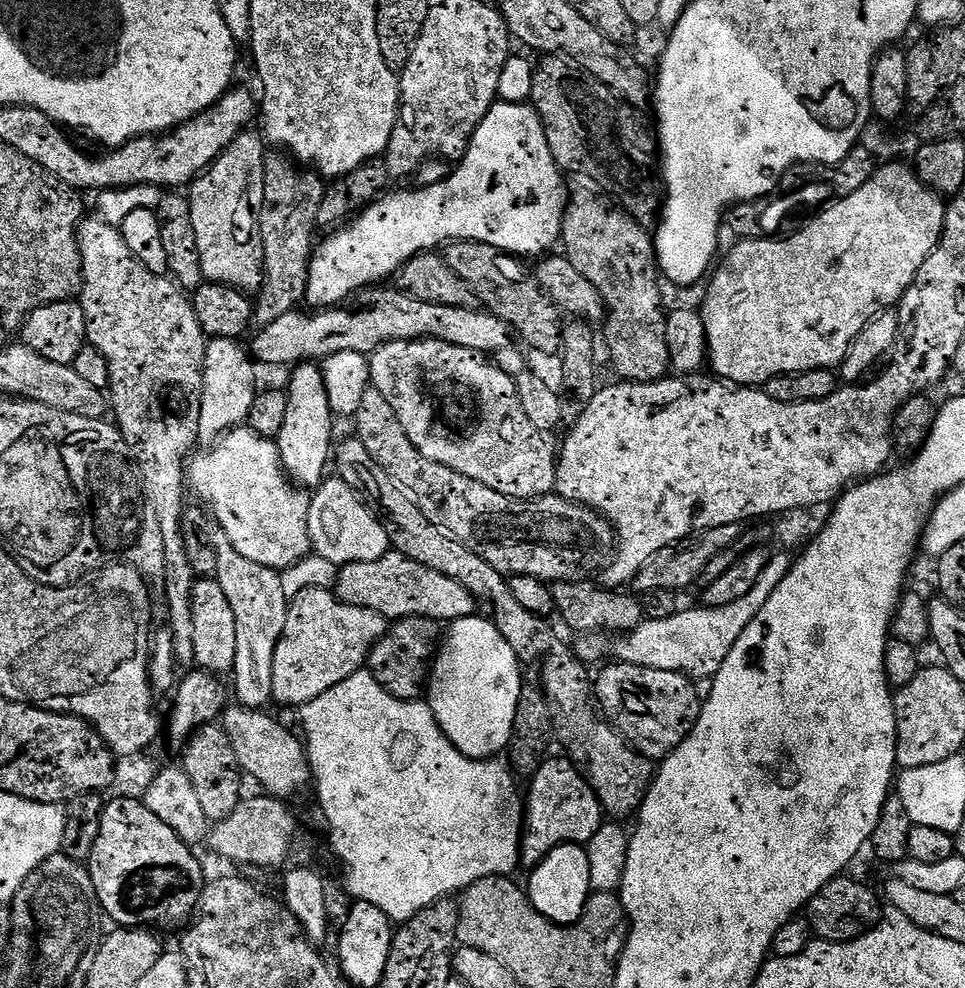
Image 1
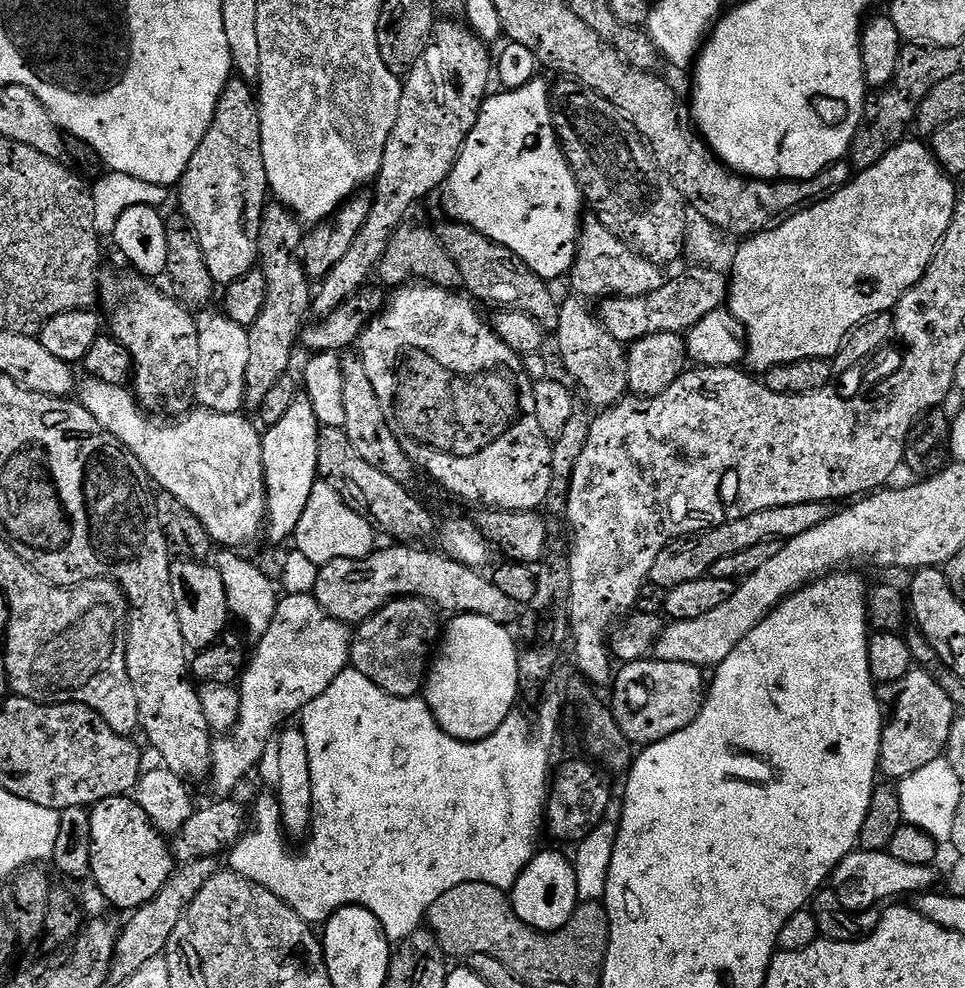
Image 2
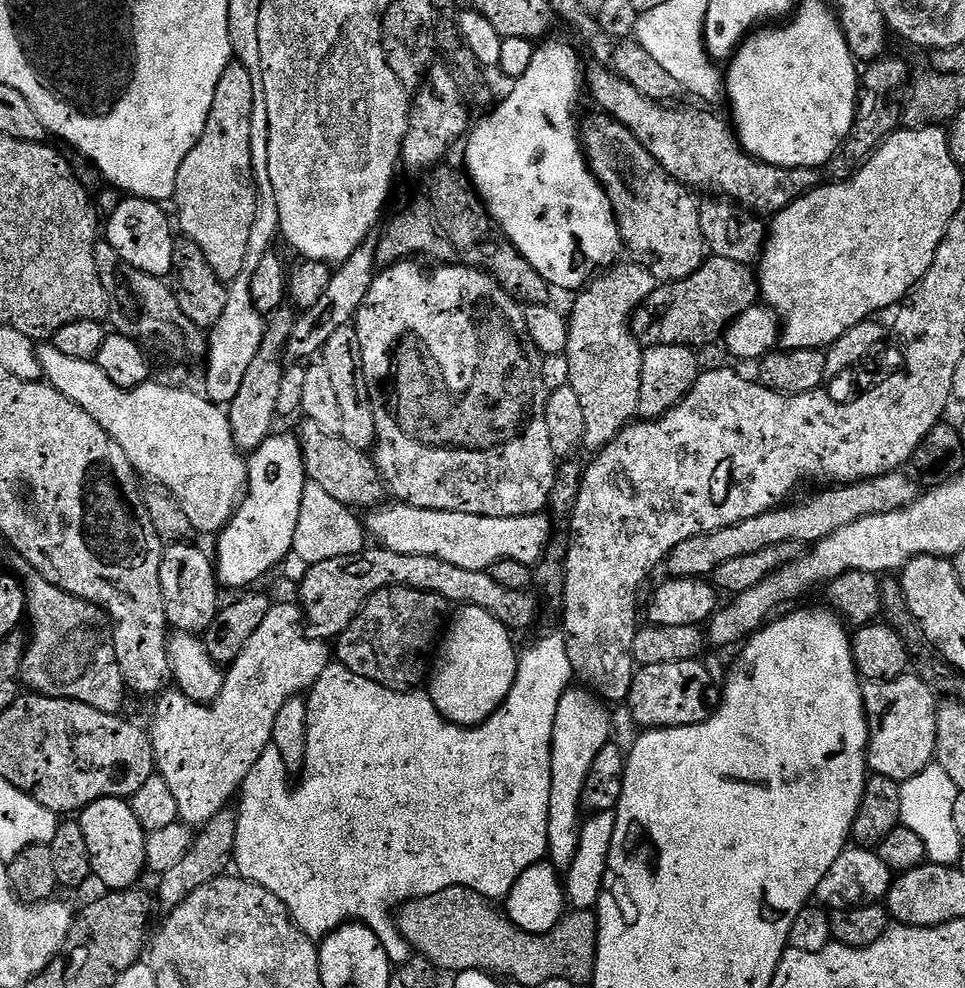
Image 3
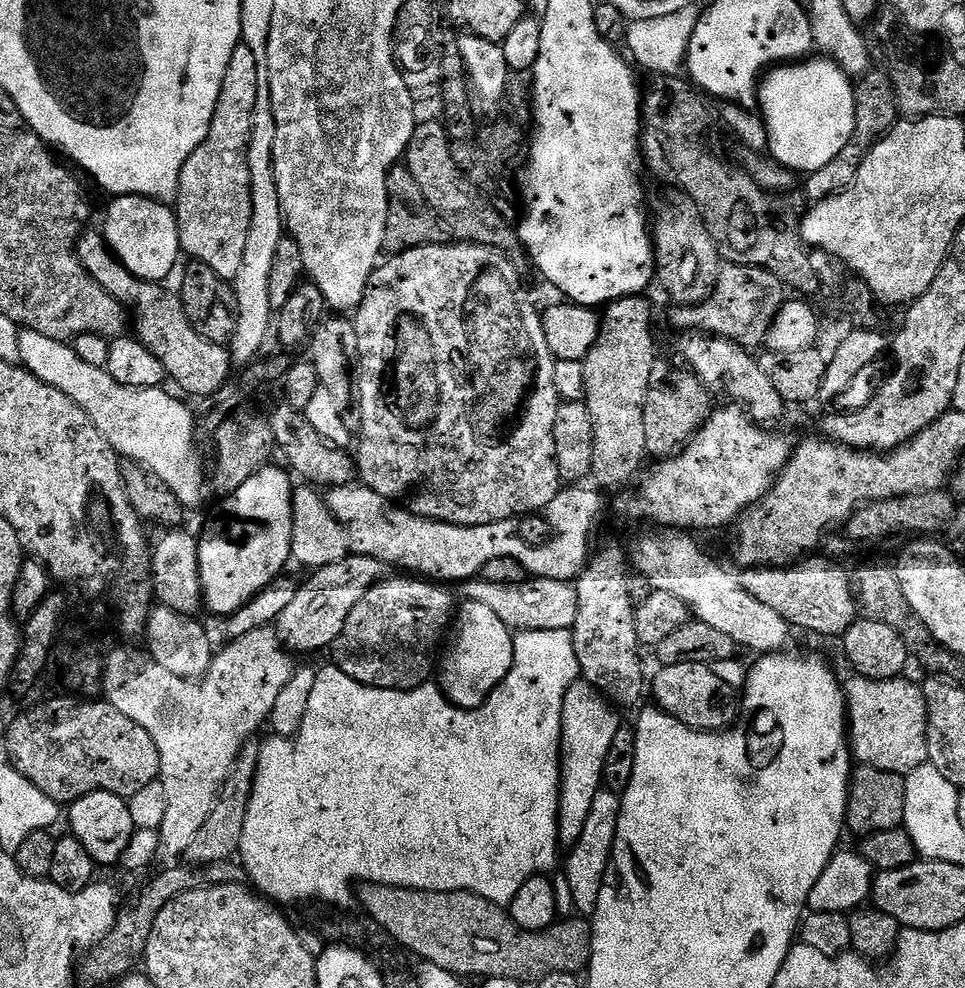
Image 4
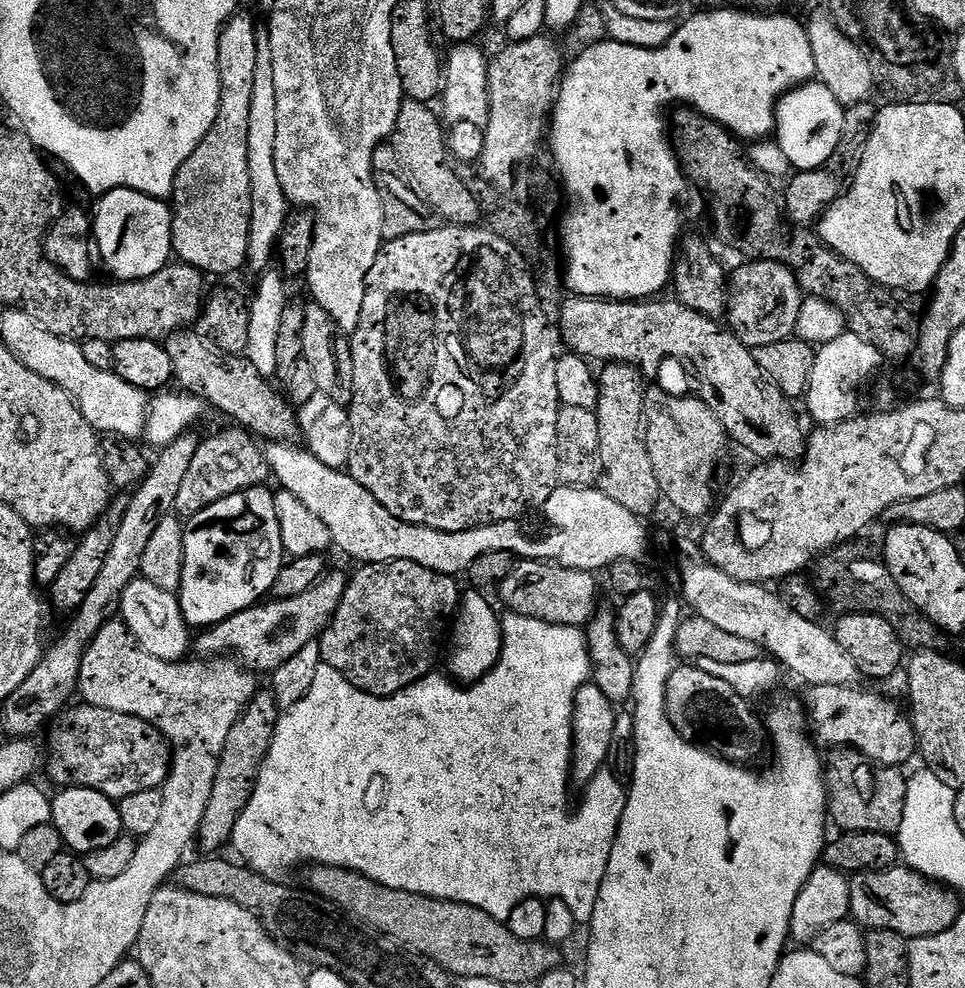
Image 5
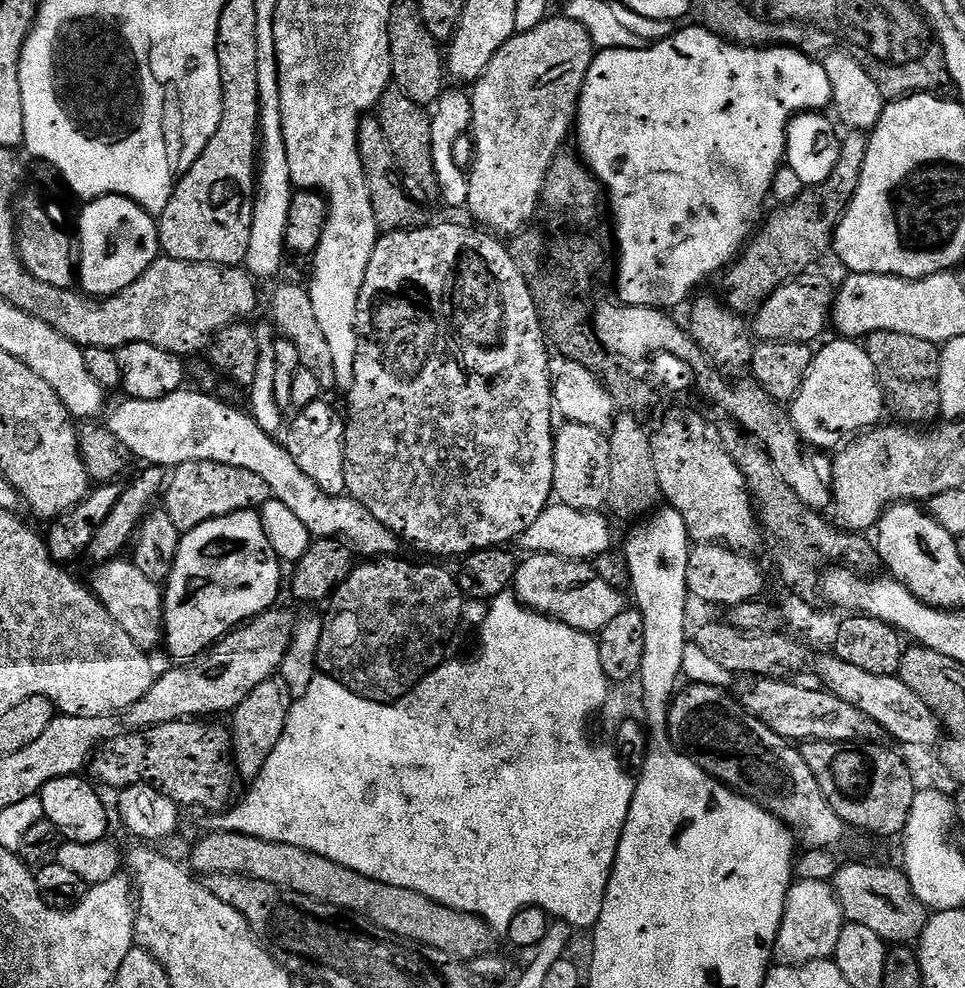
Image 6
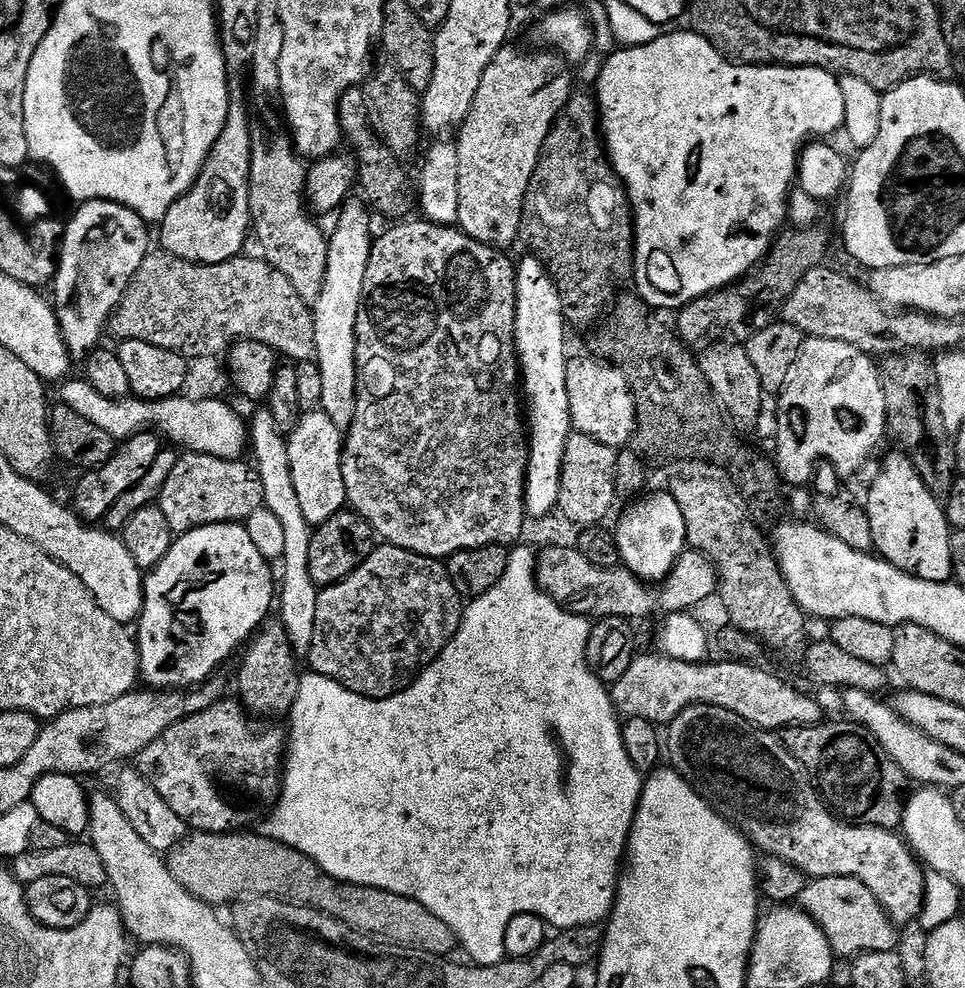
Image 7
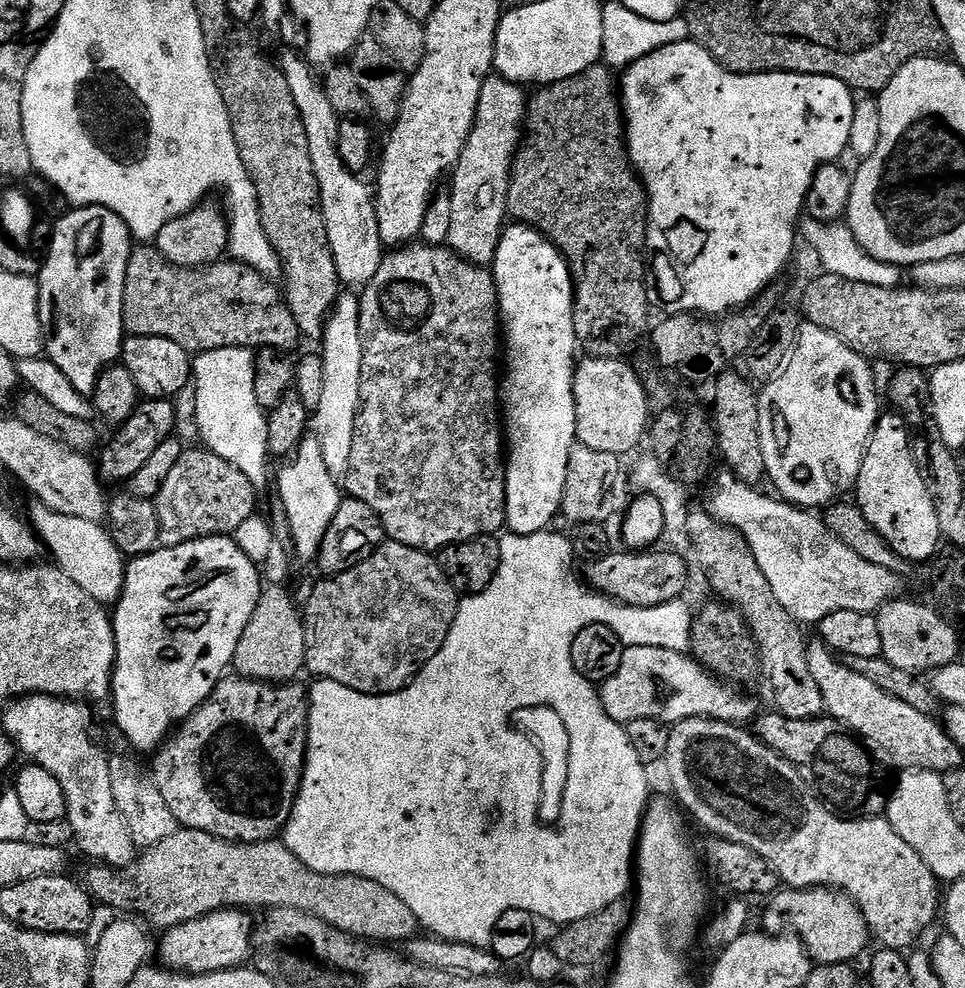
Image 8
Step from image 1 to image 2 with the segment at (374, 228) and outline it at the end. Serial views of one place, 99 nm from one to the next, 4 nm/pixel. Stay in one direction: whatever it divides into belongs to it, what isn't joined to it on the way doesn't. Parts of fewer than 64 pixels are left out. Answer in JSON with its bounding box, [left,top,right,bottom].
[443,78,582,282]

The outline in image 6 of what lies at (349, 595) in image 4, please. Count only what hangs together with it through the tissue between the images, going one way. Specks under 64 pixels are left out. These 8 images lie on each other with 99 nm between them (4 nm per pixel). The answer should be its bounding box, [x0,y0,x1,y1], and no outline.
[126,606,297,730]

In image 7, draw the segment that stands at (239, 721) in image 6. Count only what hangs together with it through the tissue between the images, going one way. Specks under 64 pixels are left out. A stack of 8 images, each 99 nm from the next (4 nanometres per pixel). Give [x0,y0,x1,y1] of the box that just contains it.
[238,623,301,717]

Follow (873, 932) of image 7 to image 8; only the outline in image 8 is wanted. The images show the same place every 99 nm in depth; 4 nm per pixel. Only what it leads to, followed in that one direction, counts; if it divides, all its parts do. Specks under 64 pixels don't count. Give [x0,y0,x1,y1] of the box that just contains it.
[762,887,870,965]

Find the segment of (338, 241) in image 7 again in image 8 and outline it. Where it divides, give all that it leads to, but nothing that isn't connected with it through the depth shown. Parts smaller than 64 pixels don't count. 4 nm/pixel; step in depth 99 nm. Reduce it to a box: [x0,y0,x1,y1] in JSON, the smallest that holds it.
[314,295,362,478]

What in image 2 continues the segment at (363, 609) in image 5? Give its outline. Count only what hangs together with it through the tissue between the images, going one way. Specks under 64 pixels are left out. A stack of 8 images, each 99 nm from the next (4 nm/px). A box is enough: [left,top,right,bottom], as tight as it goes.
[351,596,442,698]

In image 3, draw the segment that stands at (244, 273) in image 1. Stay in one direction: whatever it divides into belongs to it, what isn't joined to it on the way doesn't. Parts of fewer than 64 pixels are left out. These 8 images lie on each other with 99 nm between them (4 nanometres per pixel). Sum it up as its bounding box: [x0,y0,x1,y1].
[174,62,256,282]

